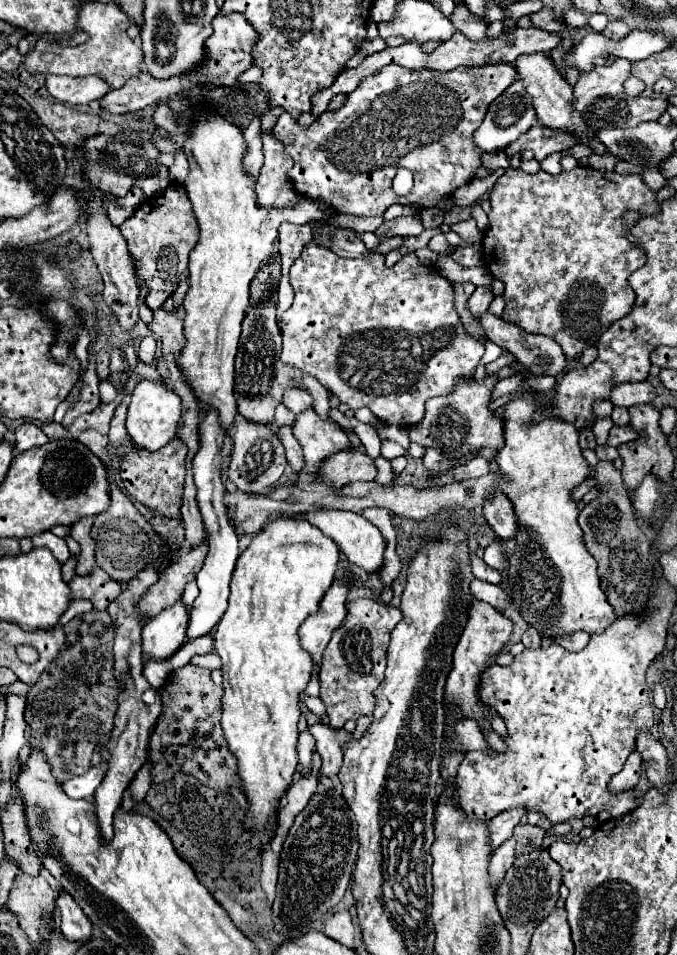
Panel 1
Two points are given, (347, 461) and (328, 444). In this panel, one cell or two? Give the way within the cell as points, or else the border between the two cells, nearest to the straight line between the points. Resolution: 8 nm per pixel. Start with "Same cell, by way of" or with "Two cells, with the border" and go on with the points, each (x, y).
Two cells, with the border (315, 479), (315, 477), (320, 475), (324, 460), (353, 448)

